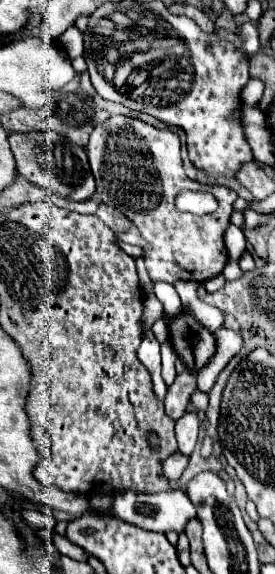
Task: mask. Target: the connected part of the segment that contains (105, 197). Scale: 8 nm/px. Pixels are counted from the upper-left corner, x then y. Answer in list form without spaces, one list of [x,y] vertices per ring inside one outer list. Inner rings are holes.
[[[112,116],[108,122],[100,124],[100,128],[94,128],[86,150],[96,178],[96,192],[102,202],[126,214],[148,242],[150,248],[146,250],[144,262],[154,282],[206,282],[222,272],[228,262],[222,234],[230,224],[230,214],[238,194],[226,186],[190,180],[182,168],[178,134],[172,130],[158,130],[150,124],[144,128],[144,122],[136,118]],[[180,190],[208,190],[218,198],[220,206],[216,212],[206,216],[178,212],[174,196]]]

